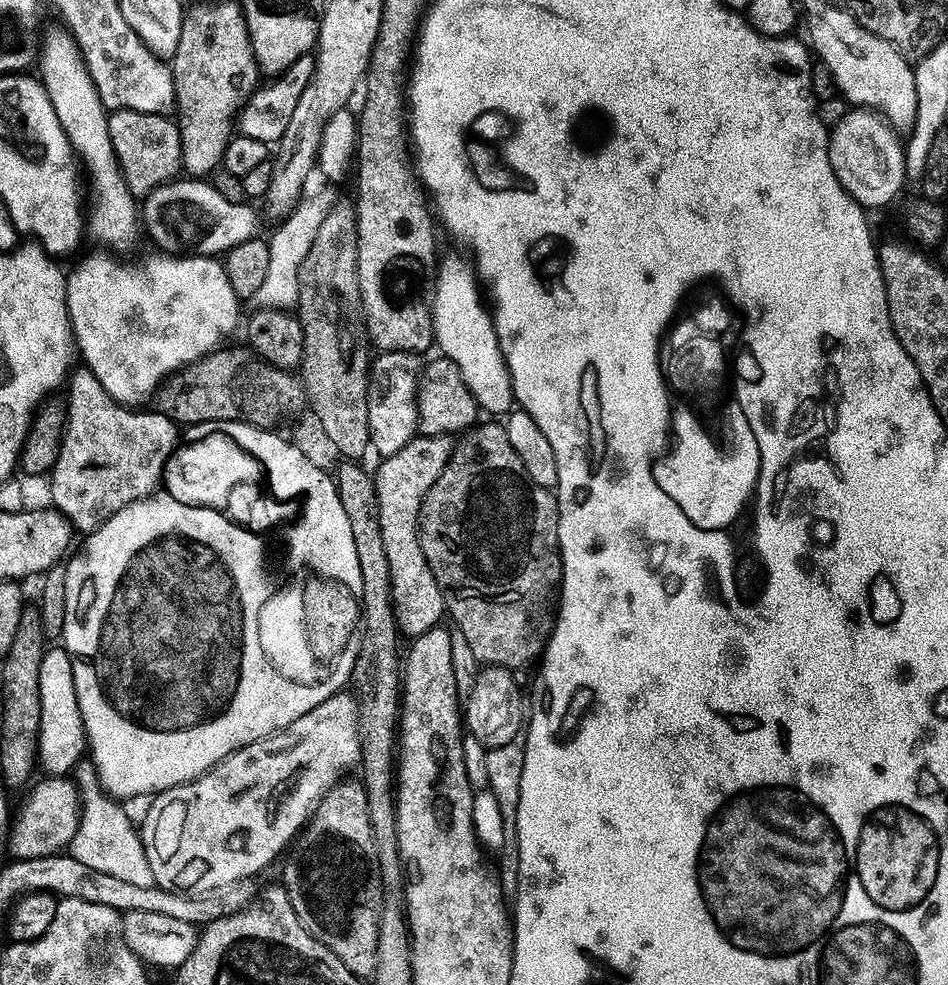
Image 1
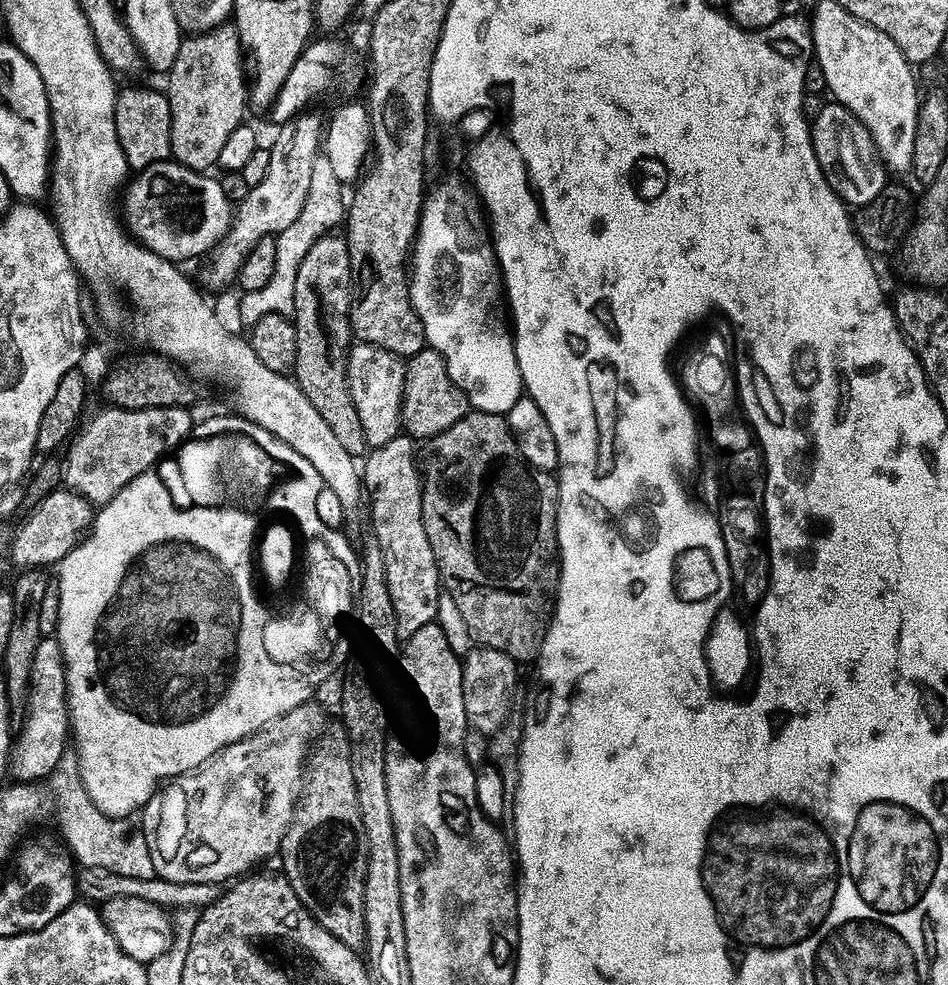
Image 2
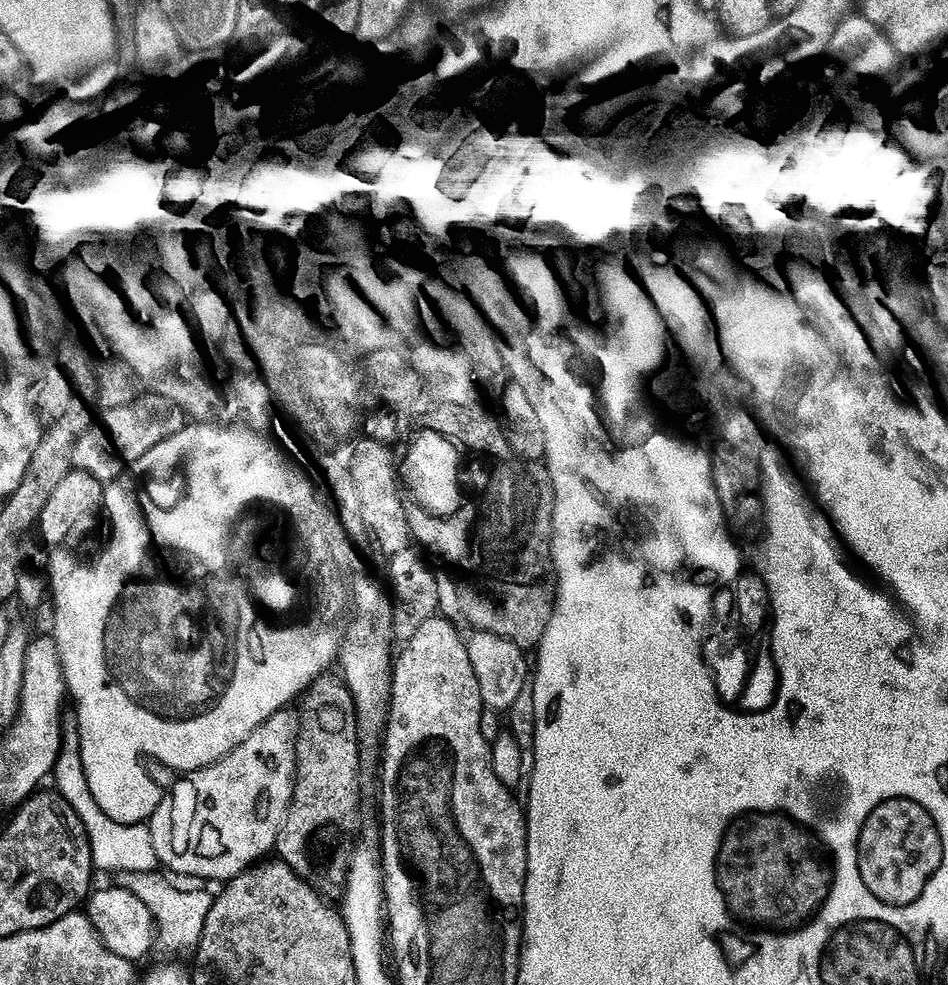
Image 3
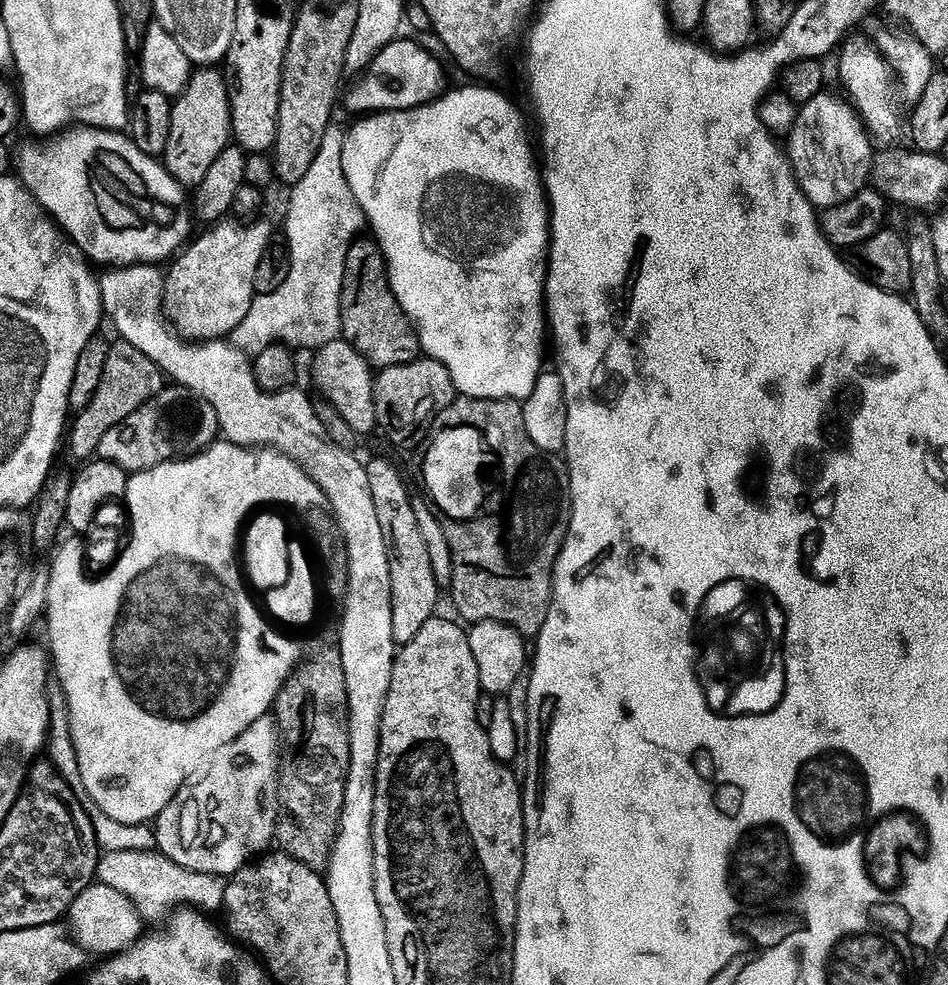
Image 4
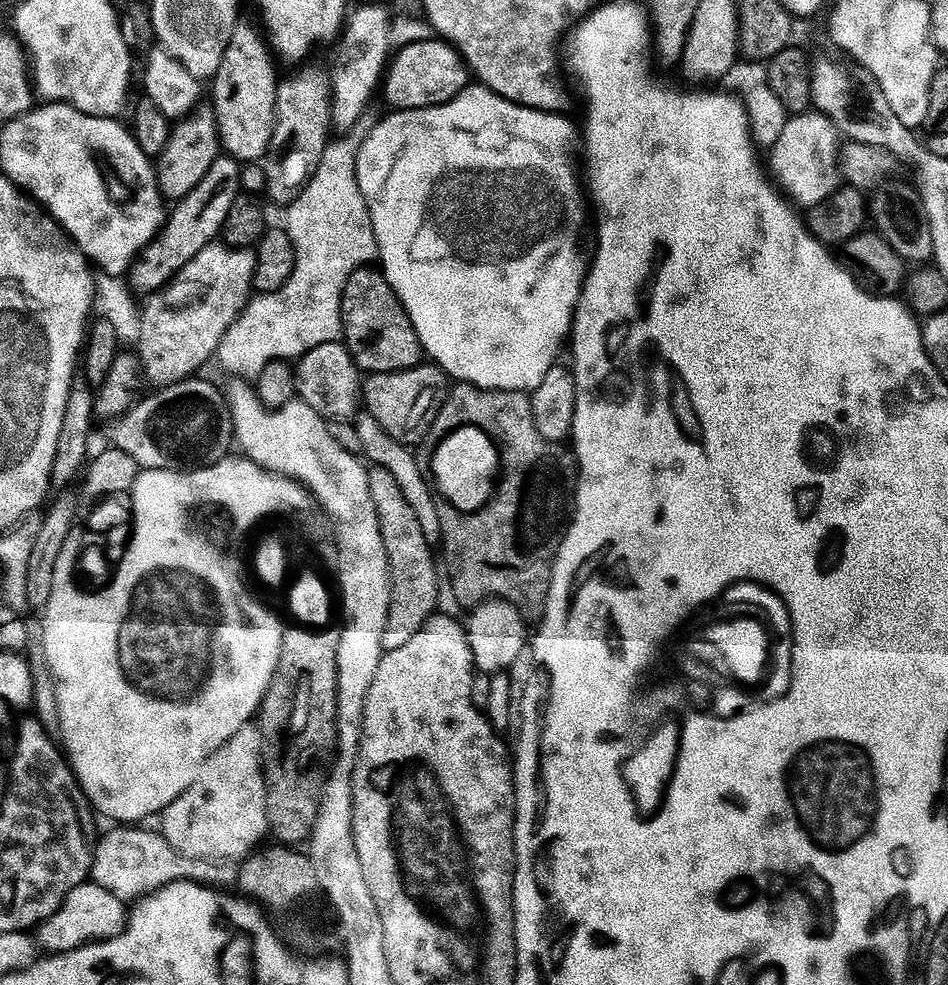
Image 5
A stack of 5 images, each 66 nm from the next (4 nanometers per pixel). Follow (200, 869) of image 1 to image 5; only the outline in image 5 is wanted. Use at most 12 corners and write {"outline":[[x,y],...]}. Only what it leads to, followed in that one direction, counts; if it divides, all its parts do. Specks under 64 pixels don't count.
{"outline":[[249,722],[159,813],[194,858],[236,862],[270,828]]}

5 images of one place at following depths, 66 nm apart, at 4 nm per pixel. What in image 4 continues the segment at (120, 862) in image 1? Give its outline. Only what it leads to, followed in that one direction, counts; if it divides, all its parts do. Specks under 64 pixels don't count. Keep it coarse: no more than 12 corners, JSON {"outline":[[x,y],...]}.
{"outline":[[60,681],[46,684],[46,754],[82,800],[97,845],[153,849],[148,824],[126,824],[87,797],[70,734],[68,703]]}

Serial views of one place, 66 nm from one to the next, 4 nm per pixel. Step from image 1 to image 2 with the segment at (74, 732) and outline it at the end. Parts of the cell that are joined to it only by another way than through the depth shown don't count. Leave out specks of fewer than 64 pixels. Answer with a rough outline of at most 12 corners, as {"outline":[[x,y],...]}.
{"outline":[[43,637],[11,749],[20,782],[51,775],[70,744],[62,646]]}

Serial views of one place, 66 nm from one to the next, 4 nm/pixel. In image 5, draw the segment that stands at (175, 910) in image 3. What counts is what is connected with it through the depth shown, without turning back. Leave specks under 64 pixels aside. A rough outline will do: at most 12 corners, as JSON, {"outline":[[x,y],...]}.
{"outline":[[112,826],[91,883],[135,902],[175,880],[221,890],[235,863],[187,856],[159,830]]}

